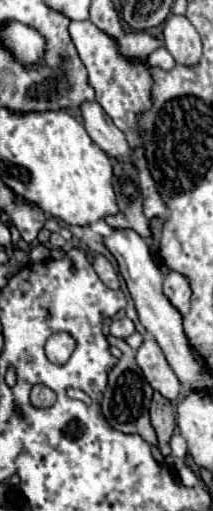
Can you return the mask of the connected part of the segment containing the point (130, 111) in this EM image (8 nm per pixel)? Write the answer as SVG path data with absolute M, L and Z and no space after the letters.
M72 22L70 24L70 36L78 48L78 54L88 70L88 80L92 88L96 90L96 102L104 108L104 112L112 118L112 122L126 134L126 140L130 148L134 150L134 156L138 160L138 174L140 174L140 190L144 198L144 214L146 218L154 216L164 216L166 214L166 204L162 202L154 178L148 172L146 158L144 158L144 146L142 146L142 130L138 126L138 114L146 112L152 108L152 76L150 76L150 66L142 64L138 60L128 60L118 52L118 42L102 32L98 26L92 22Z

